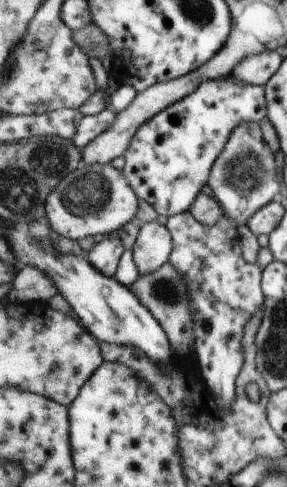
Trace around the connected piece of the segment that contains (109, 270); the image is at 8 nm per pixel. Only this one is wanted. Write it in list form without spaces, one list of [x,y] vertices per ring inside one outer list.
[[[107,237],[105,240],[97,243],[90,252],[88,260],[103,274],[107,276],[116,276],[122,264],[123,255],[127,252],[125,244],[120,237]]]

